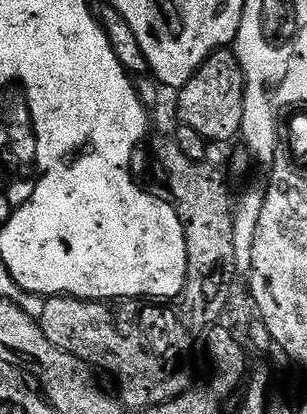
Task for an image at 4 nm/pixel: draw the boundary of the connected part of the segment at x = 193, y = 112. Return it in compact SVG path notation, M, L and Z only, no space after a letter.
M235 51L213 52L212 57L196 71L194 78L190 78L190 82L186 82L186 86L179 89L177 96L180 96L176 100L176 112L180 115L179 123L196 130L207 142L228 142L224 140L237 139L240 136L244 105L244 75Z

